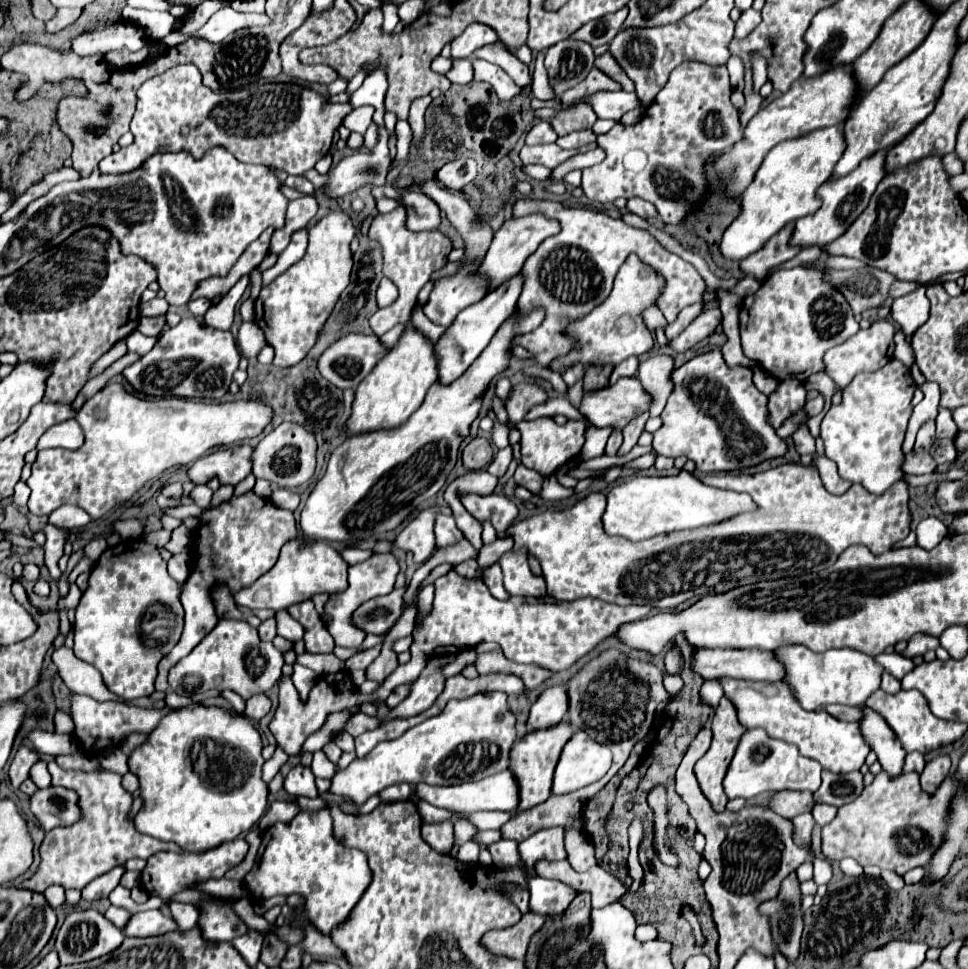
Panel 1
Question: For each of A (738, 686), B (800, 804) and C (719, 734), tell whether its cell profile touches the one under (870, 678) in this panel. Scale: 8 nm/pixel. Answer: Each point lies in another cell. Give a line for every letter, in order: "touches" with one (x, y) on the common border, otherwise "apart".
A: touches (798, 701)
B: apart
C: apart

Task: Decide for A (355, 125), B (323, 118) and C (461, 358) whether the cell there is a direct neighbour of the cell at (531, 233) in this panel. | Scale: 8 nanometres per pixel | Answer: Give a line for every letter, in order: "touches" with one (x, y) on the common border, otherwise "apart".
A: apart
B: apart
C: touches (505, 280)

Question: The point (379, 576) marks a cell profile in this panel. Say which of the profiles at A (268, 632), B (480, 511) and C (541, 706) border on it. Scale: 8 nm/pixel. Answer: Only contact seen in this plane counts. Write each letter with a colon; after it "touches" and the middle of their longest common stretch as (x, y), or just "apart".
A: apart
B: apart
C: apart

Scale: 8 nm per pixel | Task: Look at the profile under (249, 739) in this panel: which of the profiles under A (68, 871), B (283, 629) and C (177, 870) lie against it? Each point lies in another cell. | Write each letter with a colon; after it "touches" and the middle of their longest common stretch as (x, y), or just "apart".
A: touches (156, 837)
B: apart
C: touches (213, 847)

